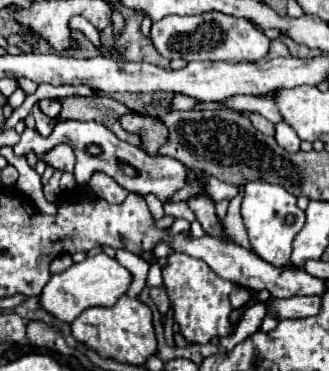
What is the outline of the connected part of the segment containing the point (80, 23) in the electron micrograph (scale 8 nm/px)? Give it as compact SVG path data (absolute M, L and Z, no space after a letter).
M72 16L72 18L70 18L70 28L76 28L76 30L84 32L96 46L100 46L100 32L98 32L86 18L82 18L82 16Z

